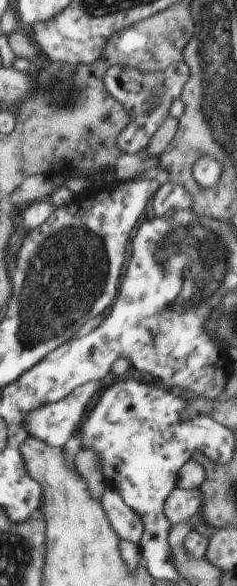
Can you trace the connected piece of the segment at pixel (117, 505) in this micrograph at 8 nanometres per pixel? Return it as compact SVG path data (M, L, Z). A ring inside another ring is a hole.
M106 487L101 495L100 503L119 539L139 545L143 534L141 517L124 503L120 492Z

